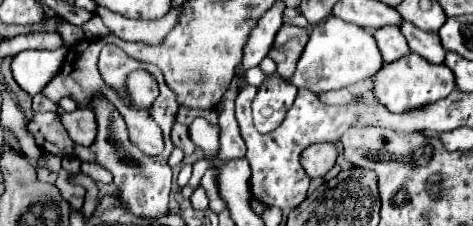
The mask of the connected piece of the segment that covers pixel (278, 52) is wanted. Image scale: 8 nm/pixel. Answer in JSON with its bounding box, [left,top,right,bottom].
[269,25,307,79]

